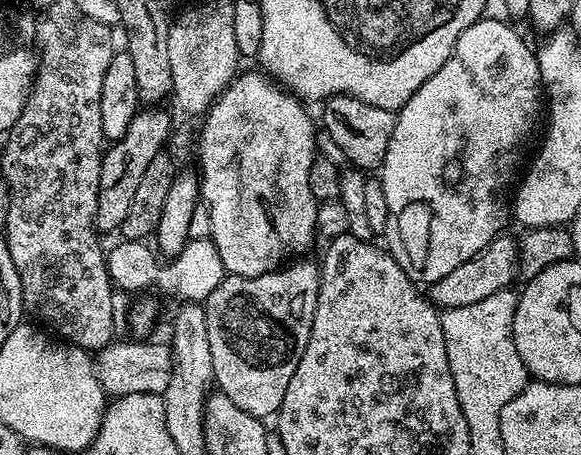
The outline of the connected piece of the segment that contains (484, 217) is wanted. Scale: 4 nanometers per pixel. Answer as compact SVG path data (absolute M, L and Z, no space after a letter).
M480 17L462 36L458 36L458 44L454 44L452 55L430 76L430 80L423 82L406 100L396 114L396 123L394 124L394 136L390 136L390 148L386 148L384 165L378 171L378 177L382 188L386 192L386 208L388 209L388 228L386 231L386 249L388 253L394 256L394 260L410 276L413 282L417 284L431 284L442 280L442 276L454 272L458 264L466 264L478 252L482 252L488 245L501 237L504 221L510 218L510 202L504 199L504 189L517 177L516 165L520 162L520 149L524 146L524 141L532 134L532 129L536 126L536 113L542 110L542 83L540 81L540 69L536 63L536 55L533 47L528 47L524 43L524 38L510 26L507 21L488 20Z

